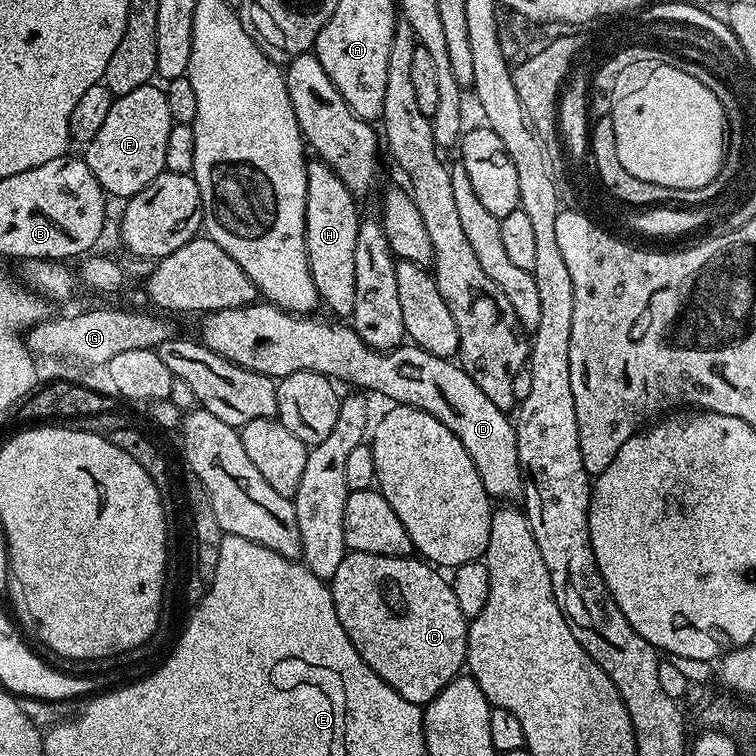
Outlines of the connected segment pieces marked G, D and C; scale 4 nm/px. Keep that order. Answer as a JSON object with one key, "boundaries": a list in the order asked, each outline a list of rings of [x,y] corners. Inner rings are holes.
{"boundaries":[[[[92,308],[89,312],[76,312],[69,320],[52,320],[45,318],[40,323],[29,328],[26,333],[26,343],[28,351],[36,358],[41,356],[53,356],[56,360],[77,360],[80,364],[89,364],[96,368],[106,366],[110,358],[117,354],[123,354],[125,350],[146,350],[147,348],[155,350],[162,342],[173,339],[174,332],[172,328],[163,320],[165,317],[146,316],[142,312],[122,312],[118,308]]],[[[257,302],[244,308],[207,313],[201,319],[204,321],[200,324],[198,339],[214,354],[258,374],[279,378],[295,372],[317,372],[333,381],[345,380],[348,384],[357,384],[360,387],[357,389],[367,390],[369,393],[377,392],[378,395],[392,400],[388,402],[393,405],[405,404],[422,410],[438,418],[438,422],[442,422],[442,426],[446,426],[446,430],[450,430],[450,434],[454,434],[454,438],[458,438],[458,442],[466,446],[466,454],[470,454],[470,462],[474,462],[474,470],[478,470],[478,478],[482,478],[482,486],[493,501],[512,502],[515,501],[512,500],[515,496],[517,499],[523,493],[524,475],[520,472],[518,462],[515,423],[510,419],[509,413],[494,406],[494,402],[486,398],[485,392],[474,383],[474,378],[470,378],[470,374],[466,374],[466,370],[462,370],[455,359],[435,356],[411,342],[401,343],[400,347],[392,348],[389,352],[376,352],[366,346],[347,323],[337,322],[332,318],[319,320],[318,317],[316,314],[283,312],[275,304]]],[[[348,552],[330,581],[330,587],[338,622],[342,622],[342,630],[346,630],[350,642],[354,642],[354,650],[358,650],[362,662],[366,662],[386,686],[394,686],[406,702],[428,704],[453,678],[461,675],[468,658],[470,622],[462,614],[449,577],[443,571],[420,558]]]]}

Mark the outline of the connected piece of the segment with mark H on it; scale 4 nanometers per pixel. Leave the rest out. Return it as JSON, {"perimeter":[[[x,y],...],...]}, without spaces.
{"perimeter":[[[319,158],[313,159],[308,167],[306,186],[306,216],[304,237],[306,254],[310,262],[310,274],[320,295],[321,305],[329,308],[336,318],[351,317],[354,310],[354,252],[358,238],[361,214],[356,213],[357,197],[349,191],[336,174]]]}

